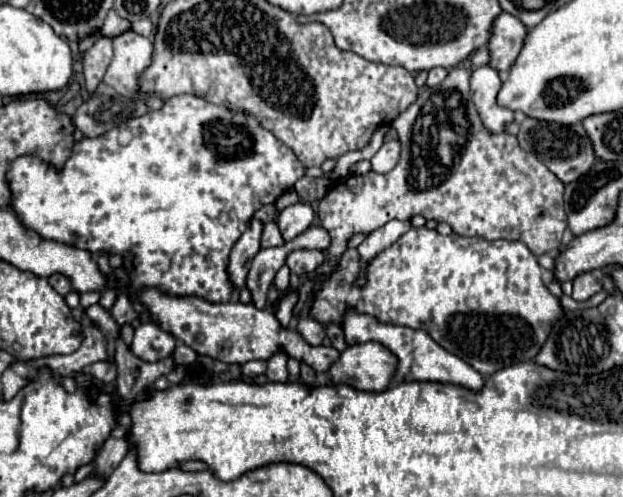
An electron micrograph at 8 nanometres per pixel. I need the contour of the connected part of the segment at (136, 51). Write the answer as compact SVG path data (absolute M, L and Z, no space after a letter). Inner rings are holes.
M129 29L113 37L113 51L113 61L107 67L103 81L121 95L143 99L151 109L161 109L163 101L159 97L143 97L139 93L139 75L151 63L151 39Z

